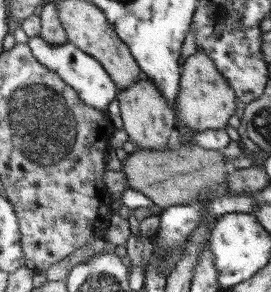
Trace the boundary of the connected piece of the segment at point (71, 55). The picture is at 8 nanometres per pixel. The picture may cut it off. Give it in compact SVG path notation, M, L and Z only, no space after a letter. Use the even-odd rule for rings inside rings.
M41 36L29 38L27 43L39 61L59 73L63 77L63 80L67 81L67 84L70 84L79 91L81 99L91 105L91 107L106 111L109 104L117 98L117 83L111 78L111 75L107 72L103 64L94 56L91 56L90 53L85 52L81 48L77 48L71 42L65 44L49 44Z

